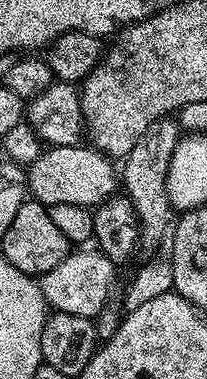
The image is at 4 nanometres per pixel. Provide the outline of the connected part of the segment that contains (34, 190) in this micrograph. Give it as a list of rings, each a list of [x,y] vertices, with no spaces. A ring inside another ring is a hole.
[[[88,144],[79,146],[48,146],[27,167],[28,193],[37,202],[50,207],[54,204],[82,204],[95,208],[118,190],[118,170],[113,159]]]

